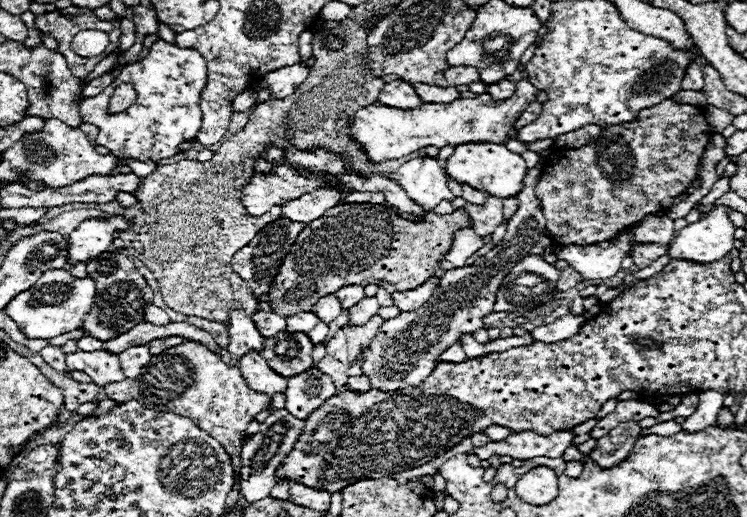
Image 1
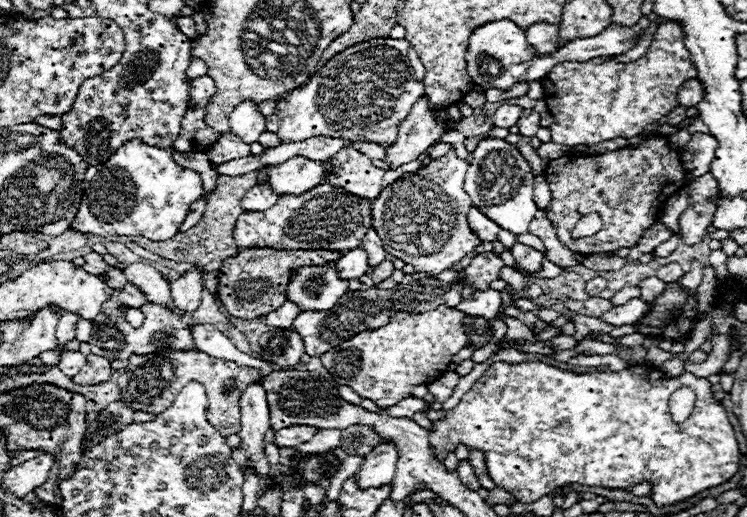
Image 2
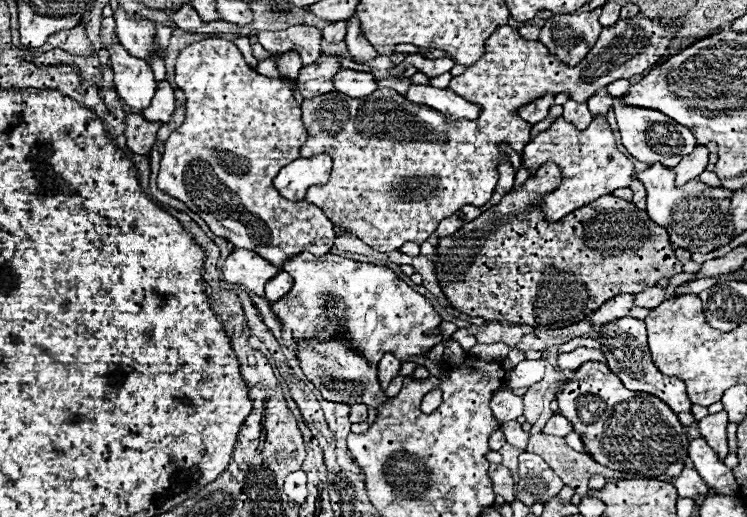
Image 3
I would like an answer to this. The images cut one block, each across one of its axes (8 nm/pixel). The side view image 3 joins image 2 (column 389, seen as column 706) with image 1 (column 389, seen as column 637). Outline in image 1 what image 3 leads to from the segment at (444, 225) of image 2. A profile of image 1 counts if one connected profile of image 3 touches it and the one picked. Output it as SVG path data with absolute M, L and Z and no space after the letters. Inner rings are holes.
M412 158L406 164L402 164L396 172L388 174L390 180L396 180L412 200L416 200L418 204L424 204L426 210L432 210L440 204L440 200L454 200L454 194L448 190L446 186L446 172L444 168L438 164L436 158Z

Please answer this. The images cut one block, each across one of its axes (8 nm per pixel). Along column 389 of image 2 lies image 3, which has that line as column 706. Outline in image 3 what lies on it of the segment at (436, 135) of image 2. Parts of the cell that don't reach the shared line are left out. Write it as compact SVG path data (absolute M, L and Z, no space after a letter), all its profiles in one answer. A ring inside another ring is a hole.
M696 146L692 154L688 154L678 166L672 168L672 172L676 174L676 186L684 186L684 182L698 178L708 164L708 150L706 146Z

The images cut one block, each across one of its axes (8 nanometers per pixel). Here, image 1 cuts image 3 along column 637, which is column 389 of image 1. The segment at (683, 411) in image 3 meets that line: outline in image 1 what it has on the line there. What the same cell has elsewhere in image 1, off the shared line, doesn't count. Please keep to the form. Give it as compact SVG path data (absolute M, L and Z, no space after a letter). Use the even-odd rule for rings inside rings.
M542 166L532 168L524 178L524 190L518 194L518 210L508 222L504 240L494 246L486 256L480 256L470 266L446 270L440 278L436 290L432 290L430 302L424 306L402 312L386 320L378 334L374 336L366 358L362 362L362 372L370 378L370 384L382 392L394 392L398 388L418 386L434 370L440 354L460 340L460 334L472 334L484 326L482 318L494 312L496 292L502 284L502 278L518 264L524 256L530 254L548 254L550 238L546 230L546 220L542 216L540 200L534 194L534 186L540 178Z

